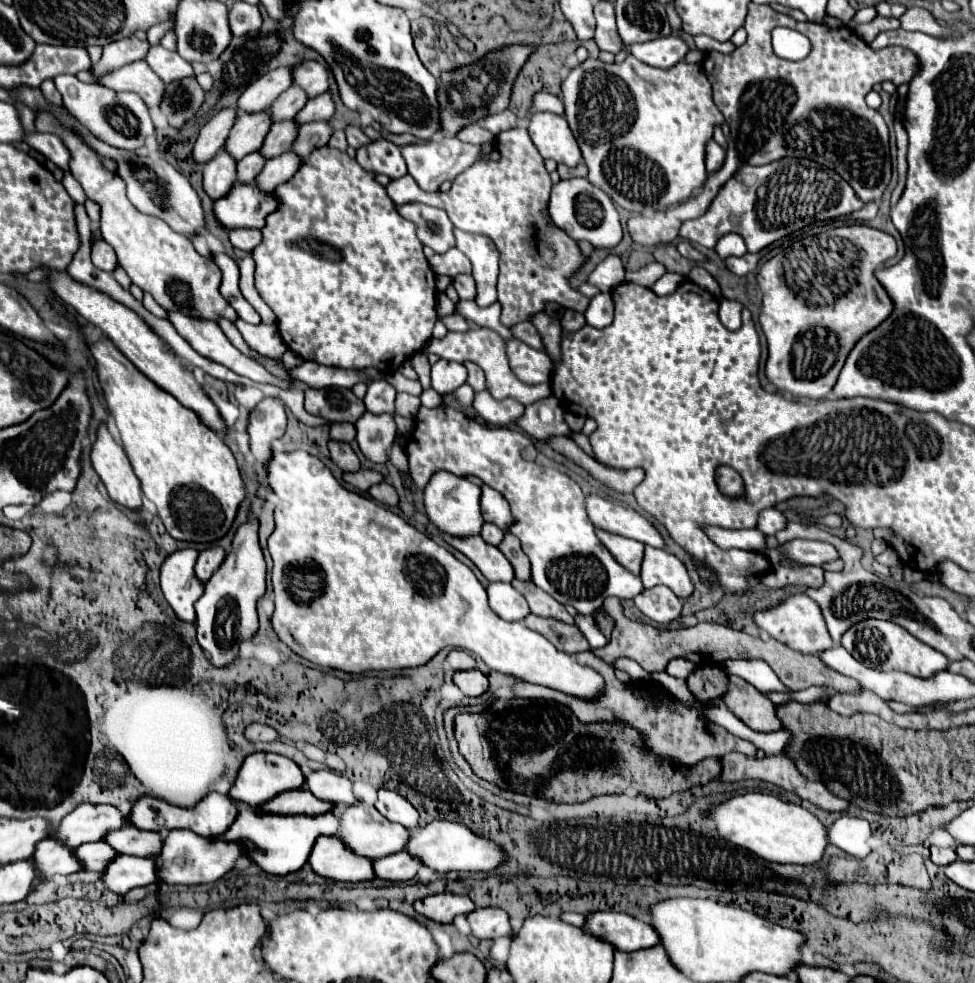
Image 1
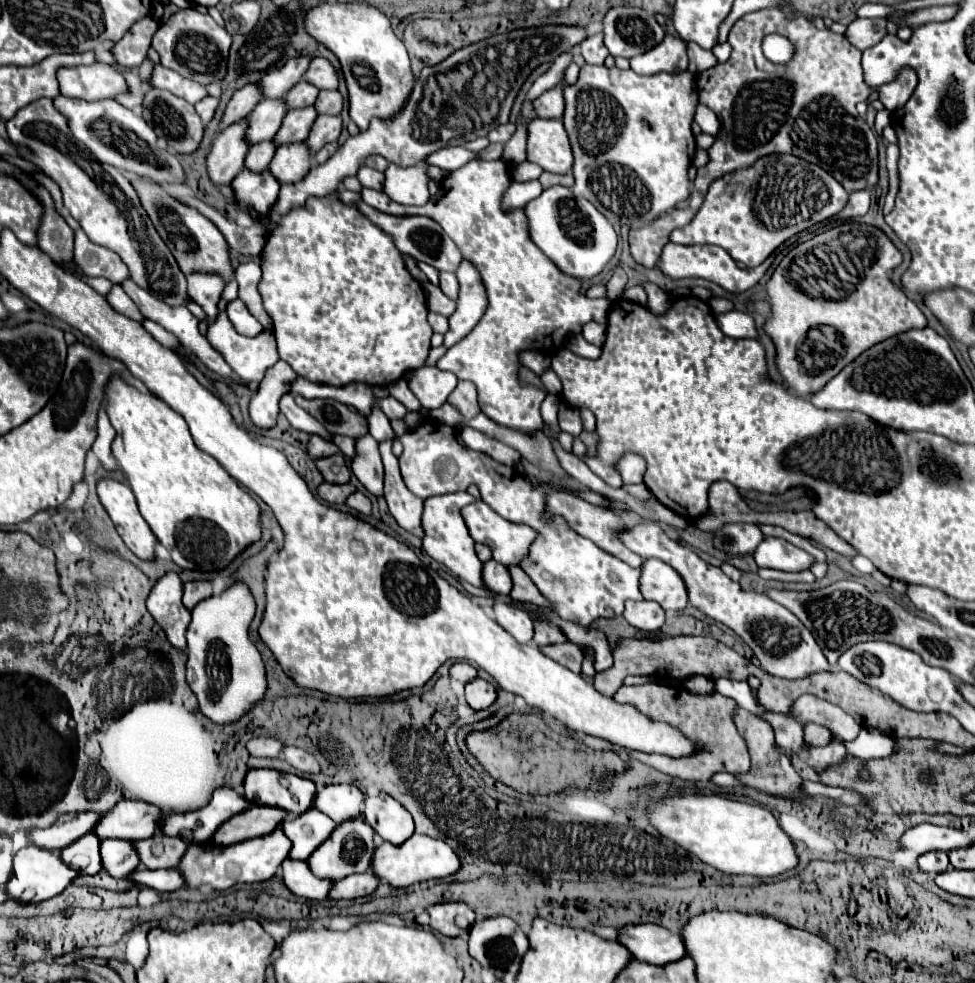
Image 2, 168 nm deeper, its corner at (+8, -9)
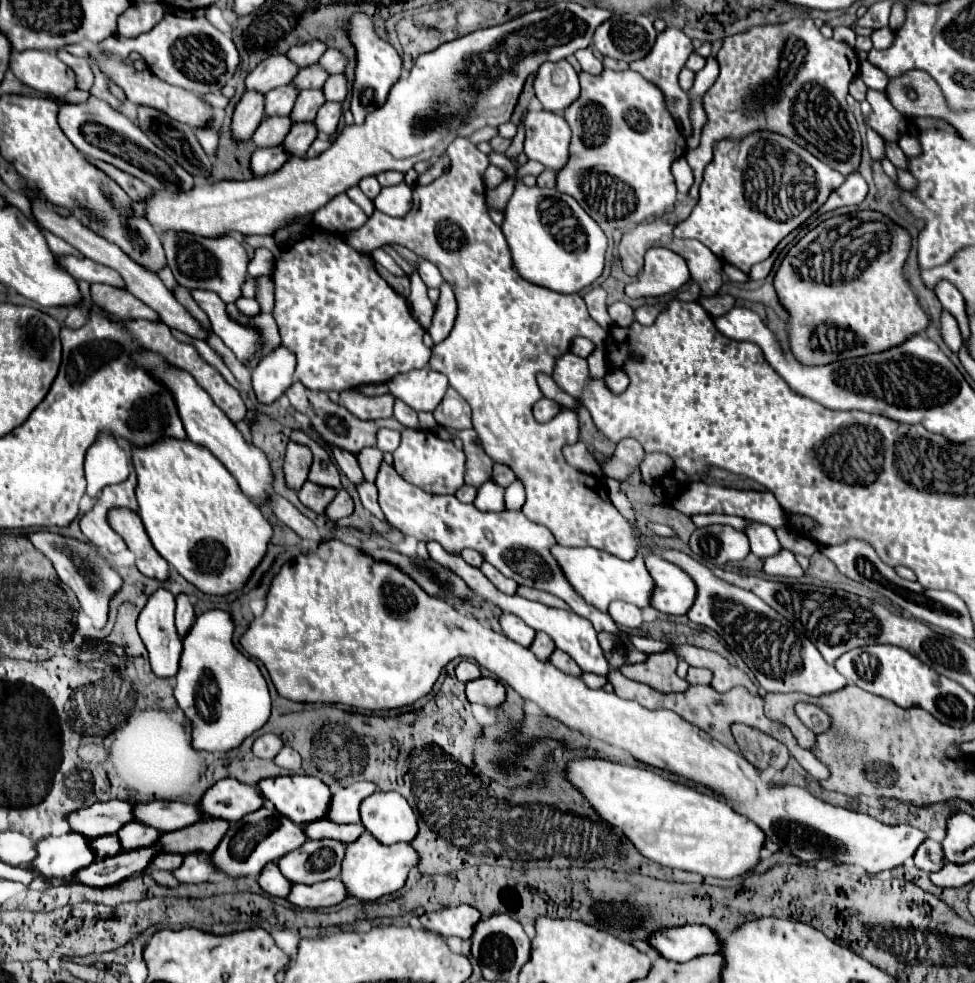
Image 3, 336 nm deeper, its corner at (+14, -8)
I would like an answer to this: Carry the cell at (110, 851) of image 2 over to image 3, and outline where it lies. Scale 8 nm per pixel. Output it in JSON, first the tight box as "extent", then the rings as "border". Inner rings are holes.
{"extent":[117,822,161,850],"border":[[[133,822],[133,824],[125,824],[125,828],[121,828],[117,832],[121,836],[121,846],[123,850],[129,850],[129,848],[143,848],[143,846],[149,846],[149,844],[155,844],[157,838],[161,836],[161,832],[153,826],[147,826],[143,822]]]}

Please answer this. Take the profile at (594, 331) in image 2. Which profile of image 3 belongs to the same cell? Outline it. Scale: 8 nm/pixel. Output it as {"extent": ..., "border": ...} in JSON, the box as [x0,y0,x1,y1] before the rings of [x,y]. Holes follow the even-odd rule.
{"extent":[571,338,595,358],"border":[[[575,338],[573,340],[573,348],[571,348],[573,354],[577,354],[581,358],[589,358],[593,354],[593,350],[595,350],[595,344],[589,342],[587,338]]]}

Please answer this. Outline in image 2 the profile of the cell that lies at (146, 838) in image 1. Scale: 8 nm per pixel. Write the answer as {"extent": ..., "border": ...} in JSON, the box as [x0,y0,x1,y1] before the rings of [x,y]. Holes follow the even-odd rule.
{"extent":[133,835,187,869],"border":[[[153,835],[143,841],[133,841],[133,849],[147,869],[171,869],[179,865],[179,857],[185,853],[187,843],[179,839],[167,839],[163,835]]]}

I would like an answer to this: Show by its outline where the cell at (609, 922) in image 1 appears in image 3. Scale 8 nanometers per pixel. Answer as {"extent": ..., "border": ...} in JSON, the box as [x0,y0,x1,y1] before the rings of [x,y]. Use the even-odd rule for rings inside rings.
{"extent":[651,924,721,962],"border":[[[689,924],[653,934],[651,946],[655,946],[667,960],[677,962],[687,962],[701,954],[721,952],[719,936],[709,926],[703,924]]]}

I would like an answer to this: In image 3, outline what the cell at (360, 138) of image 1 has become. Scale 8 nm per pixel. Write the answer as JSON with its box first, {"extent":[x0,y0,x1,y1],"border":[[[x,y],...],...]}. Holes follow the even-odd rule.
{"extent":[377,172,405,186],"border":[[[381,172],[377,176],[377,180],[379,180],[381,186],[395,186],[395,184],[403,182],[403,176],[405,174],[401,174],[401,172]]]}

